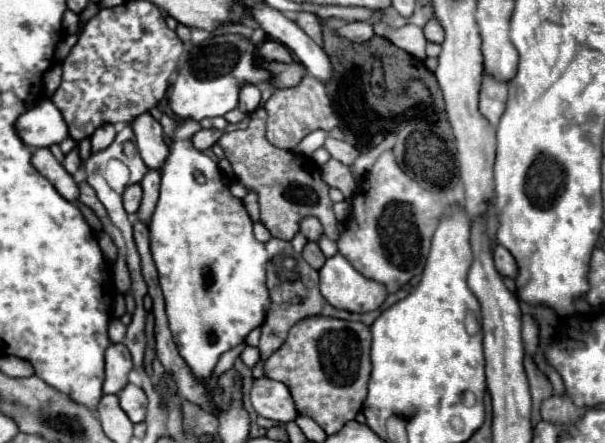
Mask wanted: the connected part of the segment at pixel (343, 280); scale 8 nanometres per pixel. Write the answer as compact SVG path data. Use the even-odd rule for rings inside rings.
M342 254L326 260L320 268L320 292L340 310L370 312L384 304L386 286L362 276Z

